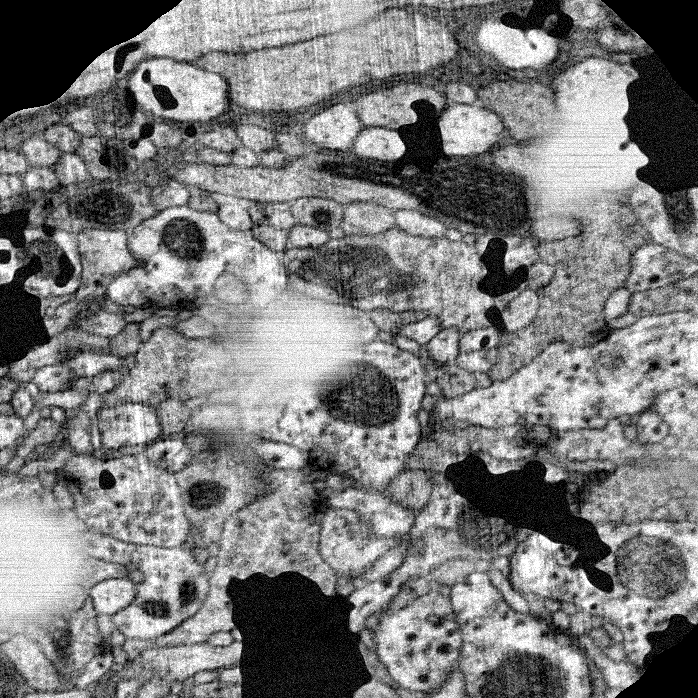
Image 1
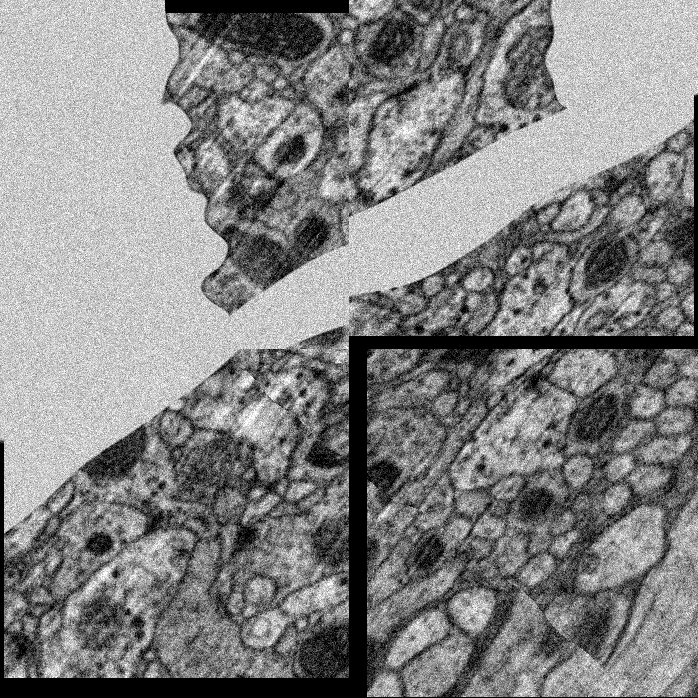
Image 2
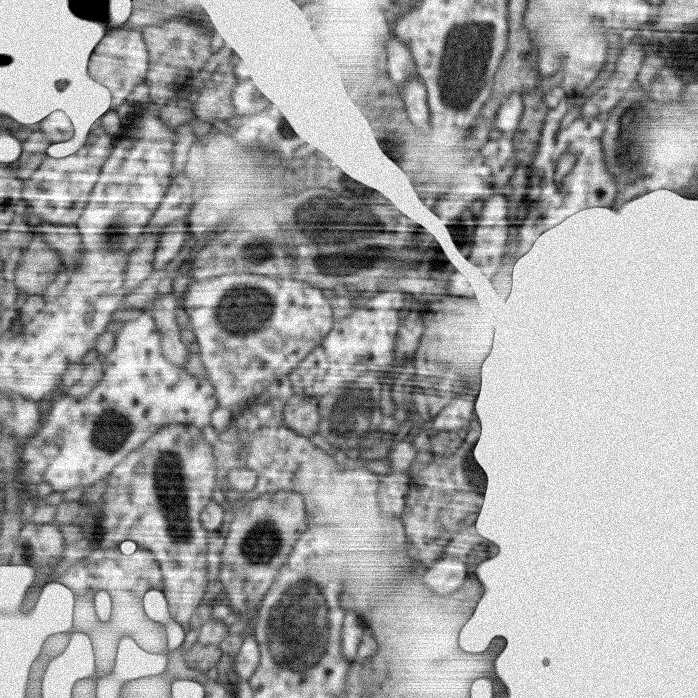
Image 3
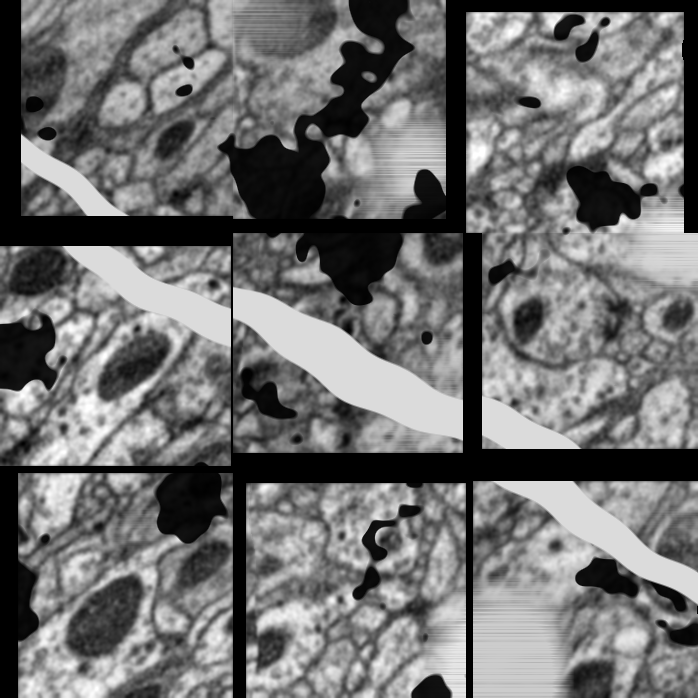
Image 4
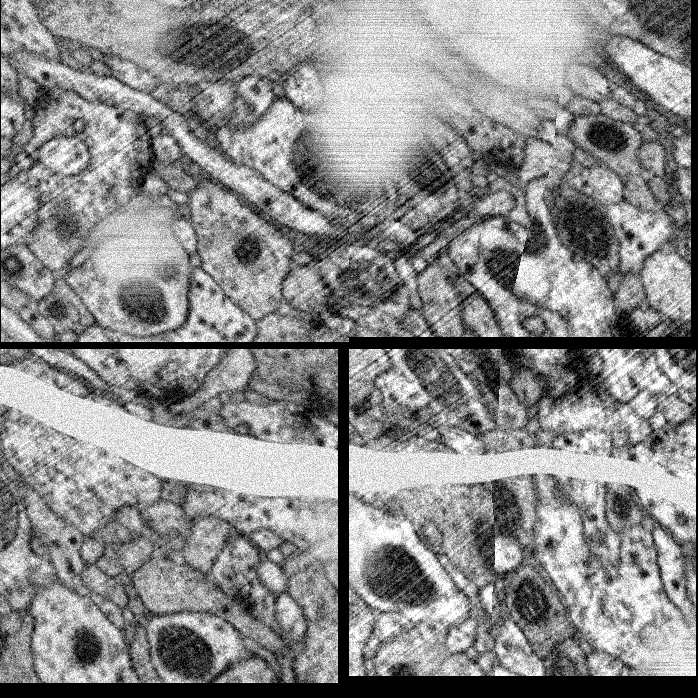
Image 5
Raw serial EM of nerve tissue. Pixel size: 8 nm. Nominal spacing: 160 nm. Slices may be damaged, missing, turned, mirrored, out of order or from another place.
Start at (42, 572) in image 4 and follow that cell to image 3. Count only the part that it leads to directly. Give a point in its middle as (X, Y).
(526, 139)

